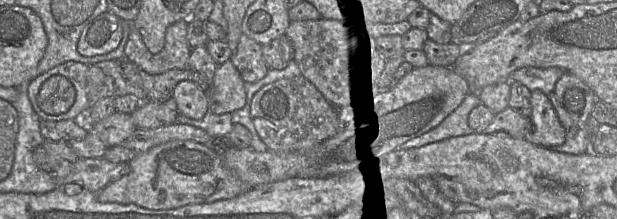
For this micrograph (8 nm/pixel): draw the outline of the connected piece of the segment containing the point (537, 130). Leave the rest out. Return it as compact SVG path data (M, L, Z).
M540 90L531 92L532 112L526 141L546 148L555 148L566 141L566 131L546 94Z

